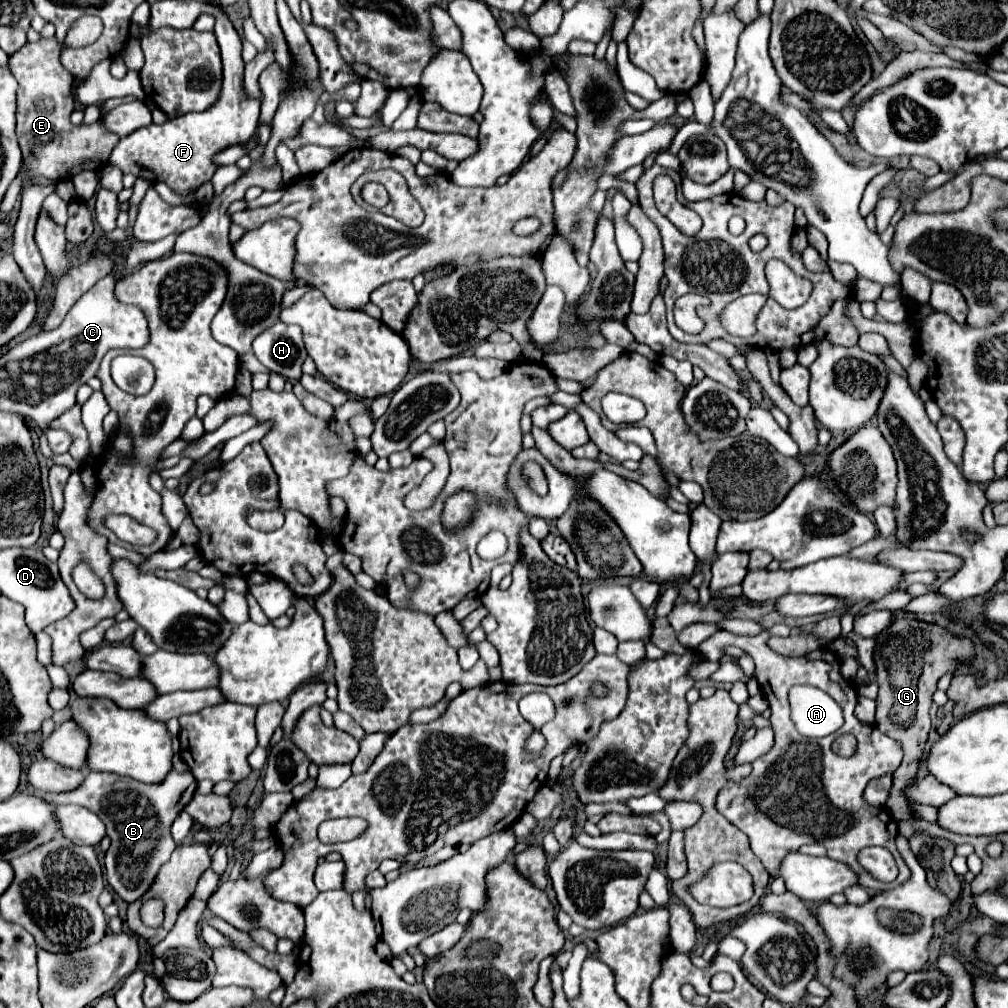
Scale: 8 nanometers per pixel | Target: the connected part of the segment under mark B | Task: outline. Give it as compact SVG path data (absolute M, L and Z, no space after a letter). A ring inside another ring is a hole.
M171 769L165 781L157 785L147 785L113 773L87 773L79 789L67 793L39 793L39 797L49 805L61 805L61 803L83 805L101 817L101 821L107 827L107 835L111 837L111 847L105 853L107 883L123 901L135 901L149 889L159 867L169 861L169 855L175 849L169 827L173 819L191 801L195 789L197 781L195 777L191 777L189 771L179 773ZM127 793L137 797L127 797Z

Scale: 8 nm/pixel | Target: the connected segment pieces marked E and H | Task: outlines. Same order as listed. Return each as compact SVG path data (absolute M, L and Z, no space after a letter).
M41 39L37 43L25 43L15 57L11 57L9 71L19 81L17 89L17 137L23 151L25 165L31 169L31 177L43 175L51 181L69 179L83 169L99 171L107 165L111 149L119 143L119 137L103 129L101 121L93 125L71 125L69 115L73 111L73 83L75 77L59 61L61 45L55 39Z
M277 321L273 327L263 331L253 345L255 357L271 371L289 381L301 379L301 365L307 357L301 329Z

